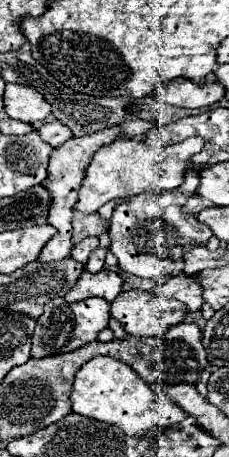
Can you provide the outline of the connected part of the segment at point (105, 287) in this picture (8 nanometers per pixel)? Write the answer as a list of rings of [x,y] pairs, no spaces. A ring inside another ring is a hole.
[[[84,269],[80,273],[80,279],[72,287],[72,291],[64,295],[64,299],[68,303],[76,303],[88,297],[102,297],[112,303],[120,291],[122,291],[122,279],[114,271],[102,269],[100,273],[90,273]]]

